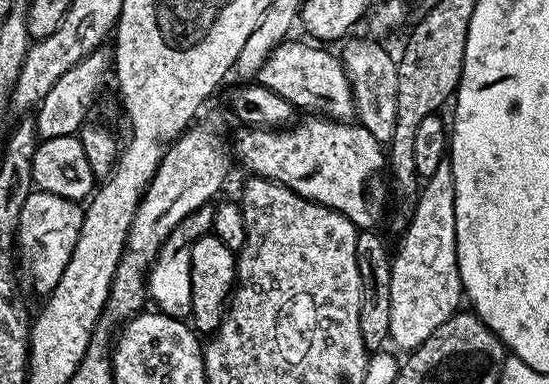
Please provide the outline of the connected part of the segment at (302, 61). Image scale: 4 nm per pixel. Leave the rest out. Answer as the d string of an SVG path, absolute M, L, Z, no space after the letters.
M293 41L280 42L269 53L267 60L261 65L259 81L271 88L271 92L279 92L279 96L283 96L283 100L287 100L298 111L305 110L301 112L312 112L334 120L352 119L355 114L352 84L342 59L329 51L332 49L322 48L308 41Z

